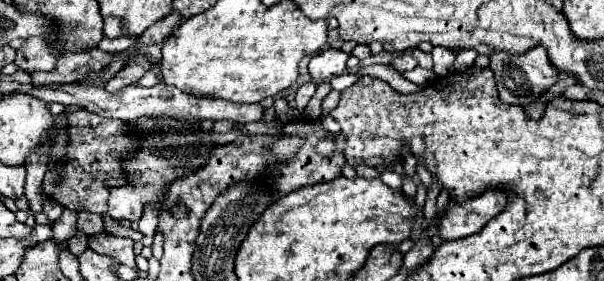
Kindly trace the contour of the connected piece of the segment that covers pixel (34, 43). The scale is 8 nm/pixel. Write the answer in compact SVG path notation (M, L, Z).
M26 38L22 46L16 50L16 62L20 70L34 72L34 70L52 70L56 66L56 54L52 54L50 46L42 38Z

